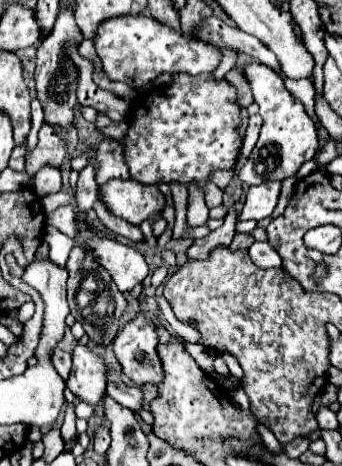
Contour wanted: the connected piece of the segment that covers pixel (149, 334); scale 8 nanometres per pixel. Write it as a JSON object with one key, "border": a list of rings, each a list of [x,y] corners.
{"border":[[[139,311],[121,327],[113,349],[123,373],[135,385],[159,385],[163,381],[163,363],[159,359],[157,345],[157,325],[147,317],[147,313]]]}

